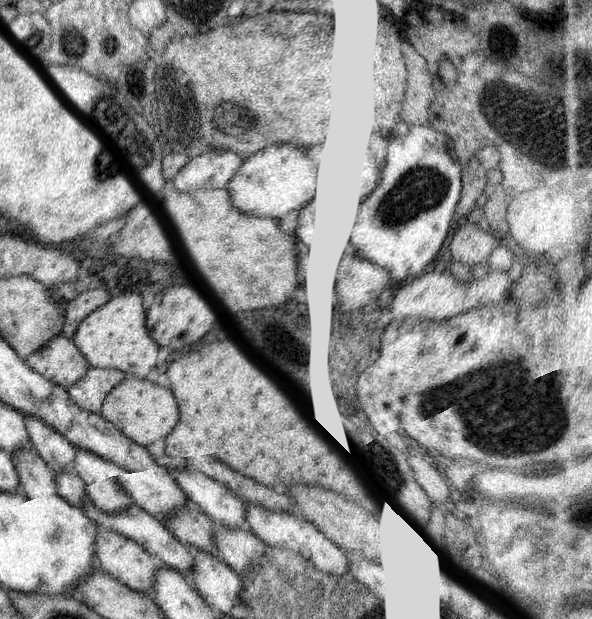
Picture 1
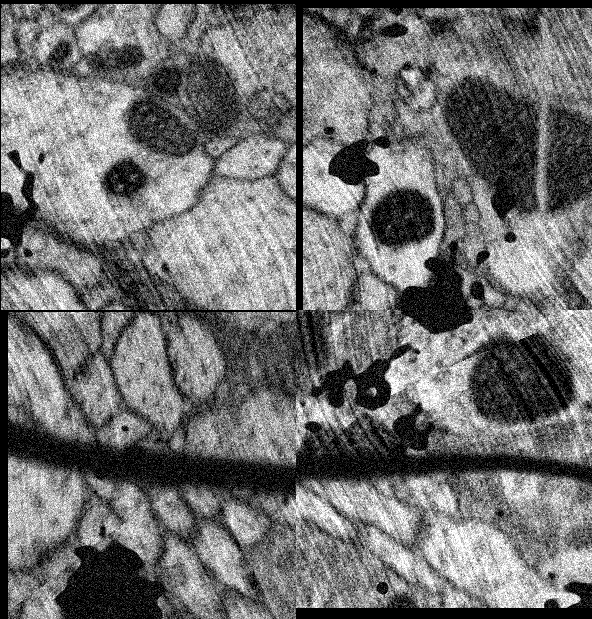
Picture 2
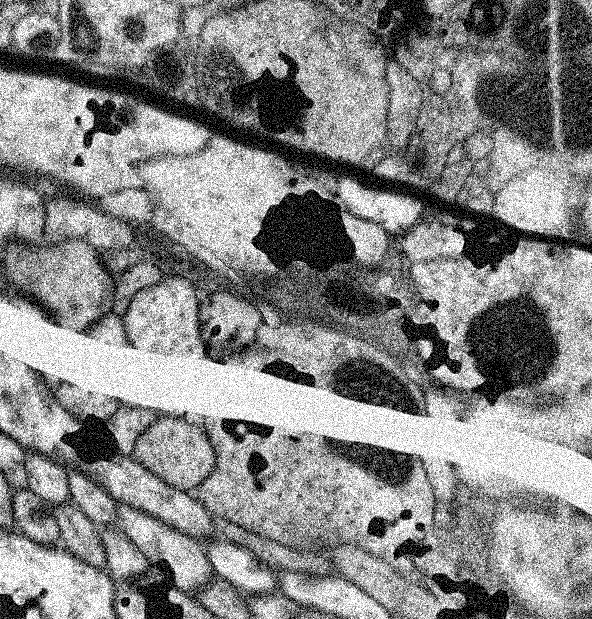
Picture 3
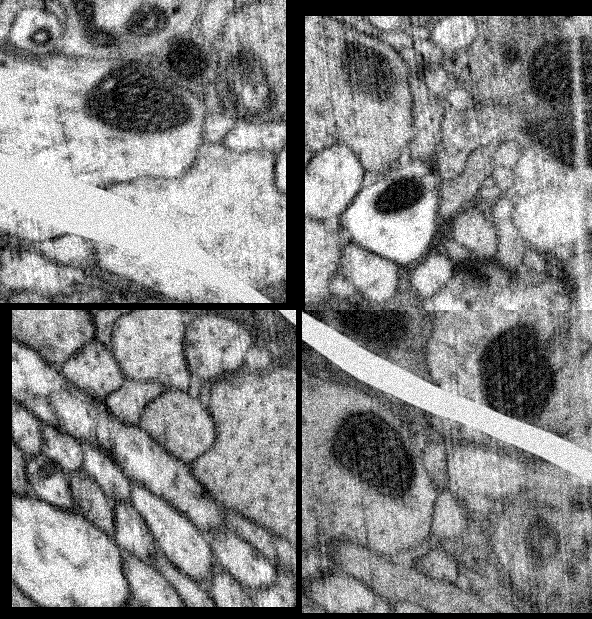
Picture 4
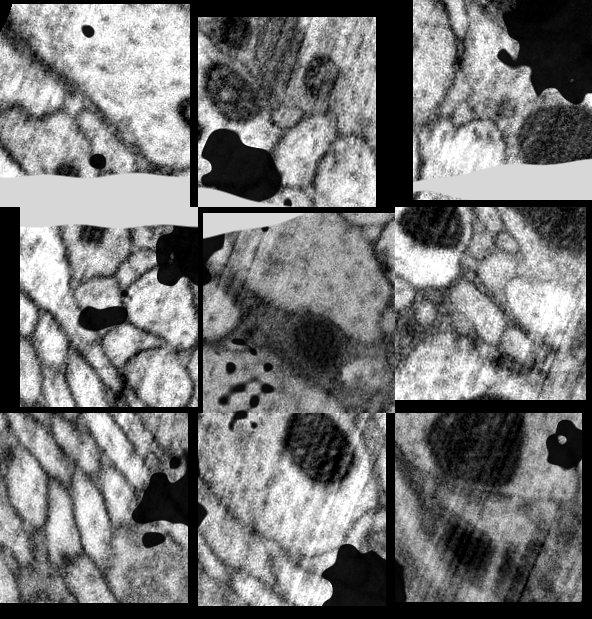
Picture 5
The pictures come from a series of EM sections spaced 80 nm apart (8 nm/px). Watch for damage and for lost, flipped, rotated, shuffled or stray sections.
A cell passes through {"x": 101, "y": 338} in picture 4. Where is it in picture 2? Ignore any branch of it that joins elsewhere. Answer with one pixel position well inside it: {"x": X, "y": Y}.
{"x": 113, "y": 320}

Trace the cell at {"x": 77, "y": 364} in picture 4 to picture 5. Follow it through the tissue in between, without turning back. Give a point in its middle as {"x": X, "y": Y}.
{"x": 98, "y": 297}

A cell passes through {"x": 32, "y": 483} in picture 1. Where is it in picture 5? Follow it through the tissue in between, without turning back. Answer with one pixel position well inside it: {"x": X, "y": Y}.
{"x": 26, "y": 367}

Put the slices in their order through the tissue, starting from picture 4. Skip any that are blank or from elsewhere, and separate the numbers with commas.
4, 3, 1, 2, 5

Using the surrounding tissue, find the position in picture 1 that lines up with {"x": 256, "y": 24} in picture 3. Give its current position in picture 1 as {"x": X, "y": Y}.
{"x": 208, "y": 58}

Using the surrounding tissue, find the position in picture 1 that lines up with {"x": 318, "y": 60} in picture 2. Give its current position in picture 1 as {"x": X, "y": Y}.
{"x": 287, "y": 55}

